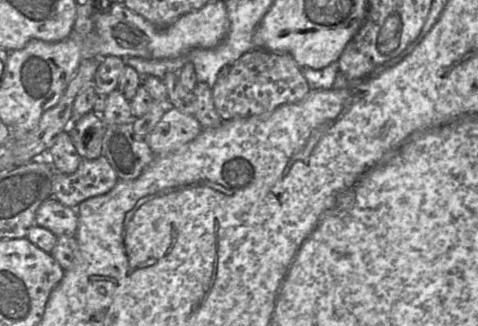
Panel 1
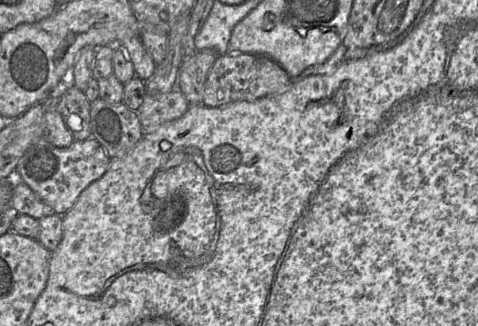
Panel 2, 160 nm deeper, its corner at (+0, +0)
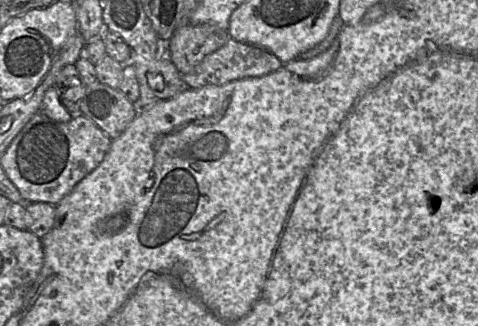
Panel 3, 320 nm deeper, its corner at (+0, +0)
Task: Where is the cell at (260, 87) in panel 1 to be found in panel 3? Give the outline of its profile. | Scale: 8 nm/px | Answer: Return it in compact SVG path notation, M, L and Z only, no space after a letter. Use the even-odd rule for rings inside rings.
M229 37L222 47L205 56L190 73L183 75L182 79L188 88L197 89L209 84L224 85L245 78L263 77L277 71L282 65L283 63L269 51Z

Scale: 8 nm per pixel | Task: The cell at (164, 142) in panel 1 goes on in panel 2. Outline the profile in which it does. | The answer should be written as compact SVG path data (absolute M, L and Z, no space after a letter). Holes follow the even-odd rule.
M179 89L165 94L146 93L144 101L137 111L143 135L153 133L162 125L177 120L185 114L189 105Z

